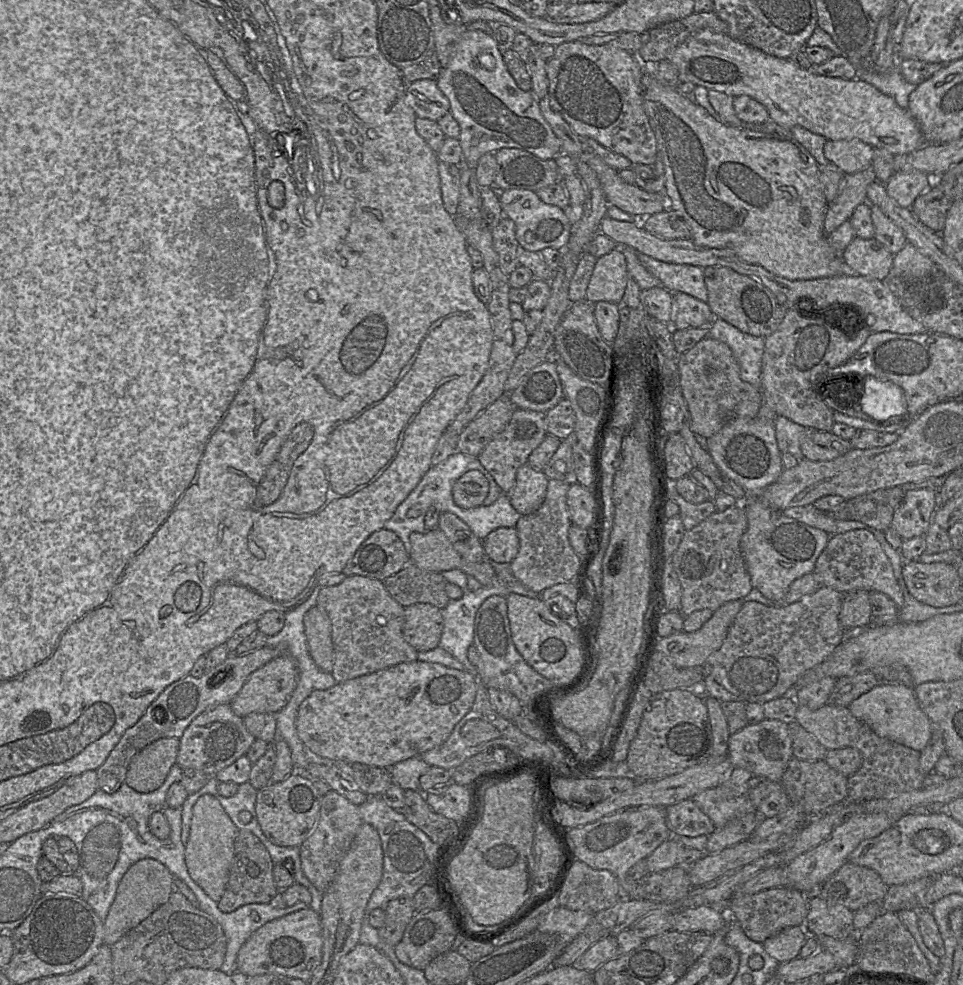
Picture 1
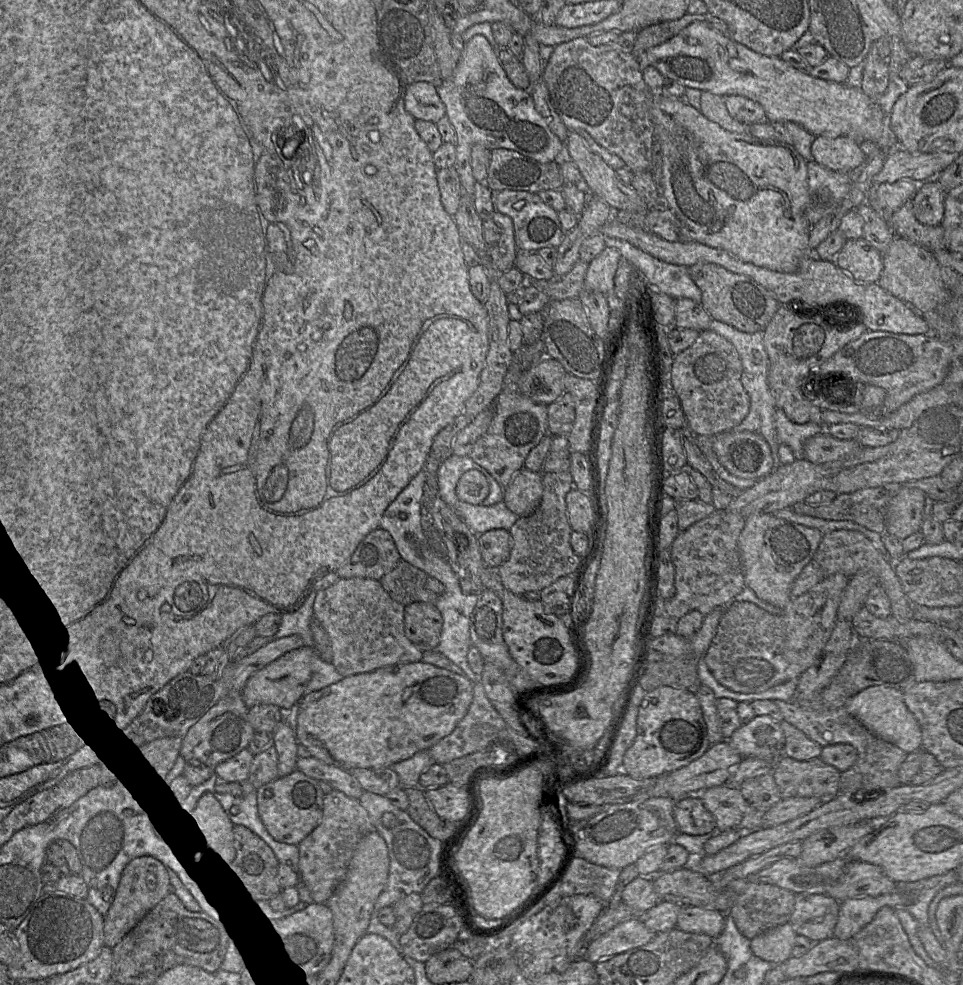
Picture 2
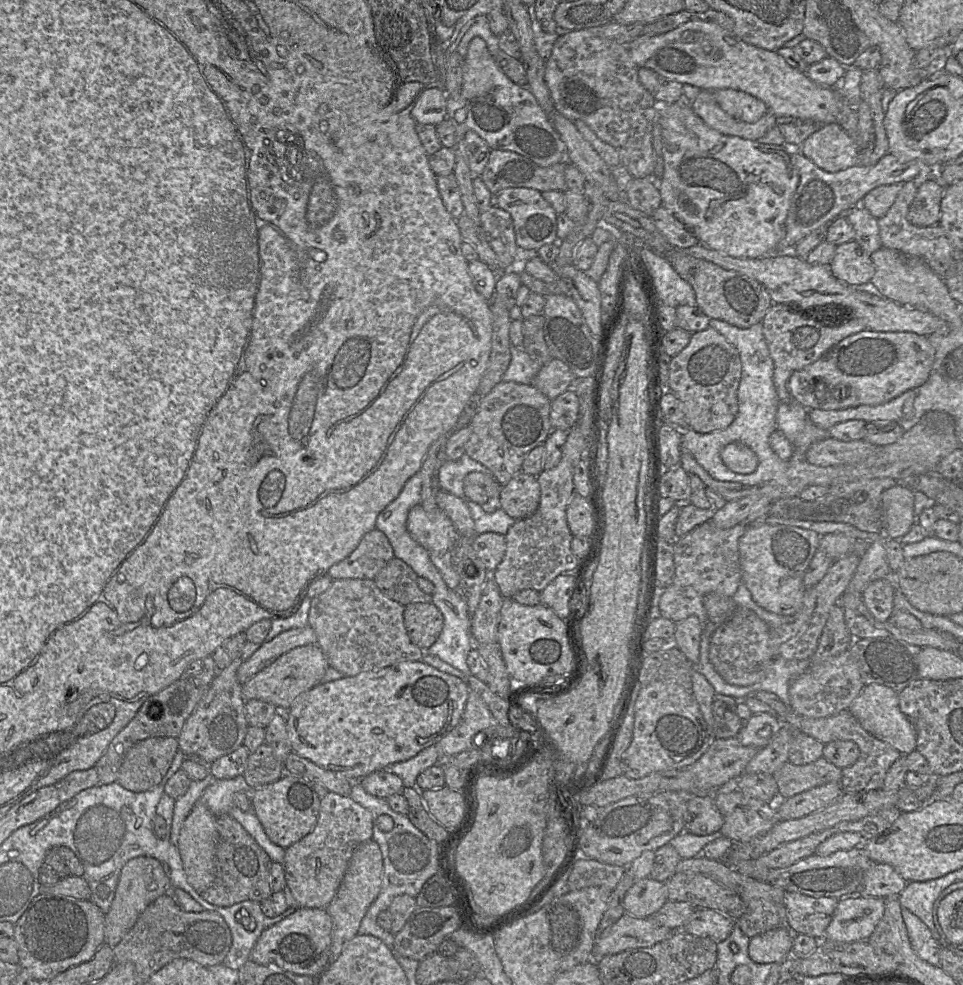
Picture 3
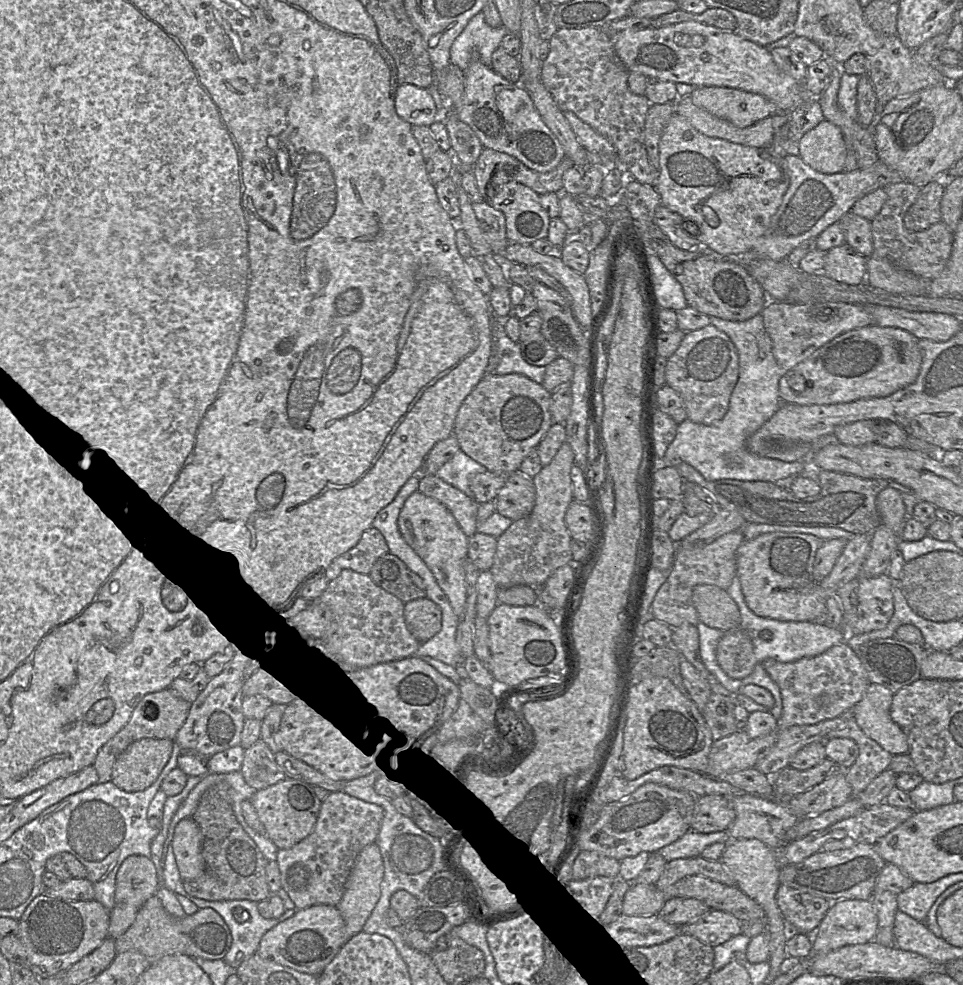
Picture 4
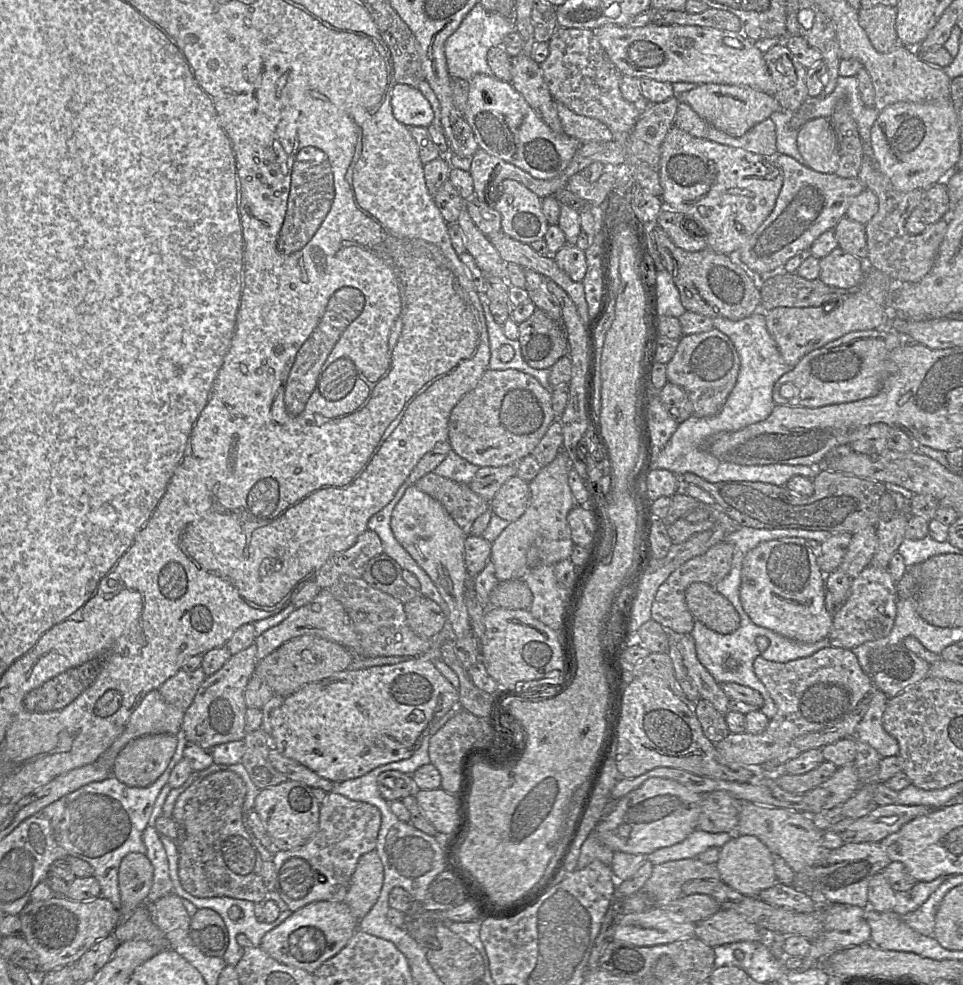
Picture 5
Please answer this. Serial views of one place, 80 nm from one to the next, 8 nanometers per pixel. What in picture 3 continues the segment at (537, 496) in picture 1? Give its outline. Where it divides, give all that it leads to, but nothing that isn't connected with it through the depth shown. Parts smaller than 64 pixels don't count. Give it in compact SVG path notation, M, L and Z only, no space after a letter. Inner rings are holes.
M519 471L506 485L501 486L499 500L500 508L503 509L509 517L515 520L530 517L535 513L540 502L540 487L536 476Z

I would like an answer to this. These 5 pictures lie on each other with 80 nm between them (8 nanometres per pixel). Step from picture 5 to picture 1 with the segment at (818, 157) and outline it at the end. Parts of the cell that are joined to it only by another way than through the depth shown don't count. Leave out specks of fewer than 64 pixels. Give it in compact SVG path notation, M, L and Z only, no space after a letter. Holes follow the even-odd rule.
M827 140L823 152L827 160L843 174L852 174L872 166L874 148L861 140Z

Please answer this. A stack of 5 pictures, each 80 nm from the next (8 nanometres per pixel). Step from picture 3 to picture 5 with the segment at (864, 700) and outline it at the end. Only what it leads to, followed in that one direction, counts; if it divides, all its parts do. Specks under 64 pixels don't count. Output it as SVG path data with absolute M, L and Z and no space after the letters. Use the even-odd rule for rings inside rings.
M874 688L870 692L868 710L856 727L856 738L869 744L882 757L893 757L899 753L897 740L885 731L882 723L888 700L884 692Z

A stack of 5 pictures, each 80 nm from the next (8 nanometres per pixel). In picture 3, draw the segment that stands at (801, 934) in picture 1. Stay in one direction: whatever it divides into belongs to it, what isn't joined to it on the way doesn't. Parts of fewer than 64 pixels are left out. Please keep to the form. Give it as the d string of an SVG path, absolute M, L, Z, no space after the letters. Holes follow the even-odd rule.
M781 926L750 939L748 954L759 964L779 963L791 956L794 933Z

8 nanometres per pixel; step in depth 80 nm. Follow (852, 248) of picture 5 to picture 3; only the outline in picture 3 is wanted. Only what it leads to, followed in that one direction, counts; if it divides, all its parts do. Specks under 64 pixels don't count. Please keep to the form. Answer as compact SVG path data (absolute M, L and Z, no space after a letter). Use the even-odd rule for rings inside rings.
M860 204L846 212L845 217L853 226L856 241L869 254L882 247L878 219Z

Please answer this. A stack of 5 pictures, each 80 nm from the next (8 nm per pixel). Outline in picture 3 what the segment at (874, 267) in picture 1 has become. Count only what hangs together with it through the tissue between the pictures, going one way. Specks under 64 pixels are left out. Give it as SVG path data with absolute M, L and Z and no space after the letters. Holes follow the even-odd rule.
M853 240L836 247L828 266L838 280L853 286L864 285L871 281L875 270L870 255Z

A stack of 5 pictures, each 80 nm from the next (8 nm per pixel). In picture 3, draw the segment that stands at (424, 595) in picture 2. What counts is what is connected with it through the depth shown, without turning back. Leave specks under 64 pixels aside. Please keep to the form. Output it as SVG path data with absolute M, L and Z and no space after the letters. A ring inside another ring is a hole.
M394 556L373 580L384 595L404 606L417 602L432 602L432 595L419 588L417 577L407 563Z

